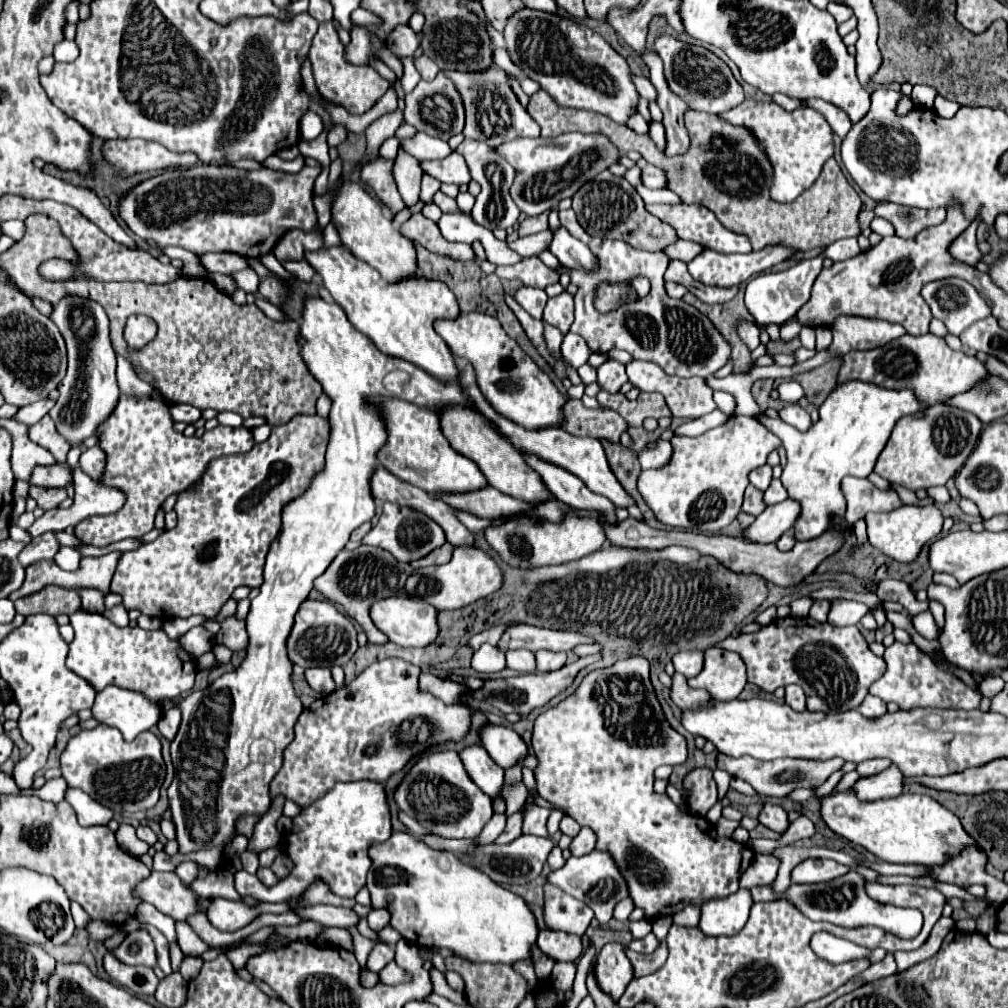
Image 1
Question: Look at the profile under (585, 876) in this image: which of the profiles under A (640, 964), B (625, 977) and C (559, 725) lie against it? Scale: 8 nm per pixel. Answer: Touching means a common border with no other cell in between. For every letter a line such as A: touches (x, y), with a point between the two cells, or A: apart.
A: apart
B: apart
C: touches (617, 868)

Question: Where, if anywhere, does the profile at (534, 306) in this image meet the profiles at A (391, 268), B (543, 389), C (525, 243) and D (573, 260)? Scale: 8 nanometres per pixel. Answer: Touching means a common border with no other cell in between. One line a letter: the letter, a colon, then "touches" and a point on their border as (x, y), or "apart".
A: apart
B: apart
C: apart
D: apart

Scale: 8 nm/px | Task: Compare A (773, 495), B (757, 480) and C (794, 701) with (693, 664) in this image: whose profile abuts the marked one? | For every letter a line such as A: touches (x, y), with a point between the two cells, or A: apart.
A: apart
B: apart
C: apart

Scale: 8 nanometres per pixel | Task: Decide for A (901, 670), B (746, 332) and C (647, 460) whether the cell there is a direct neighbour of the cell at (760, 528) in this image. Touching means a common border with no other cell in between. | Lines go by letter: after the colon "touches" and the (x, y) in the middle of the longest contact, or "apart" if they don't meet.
A: apart
B: apart
C: apart

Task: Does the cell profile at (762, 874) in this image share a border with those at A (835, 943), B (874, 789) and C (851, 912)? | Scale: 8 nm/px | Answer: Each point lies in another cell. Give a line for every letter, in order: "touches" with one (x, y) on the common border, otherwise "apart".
A: apart
B: apart
C: touches (759, 886)

